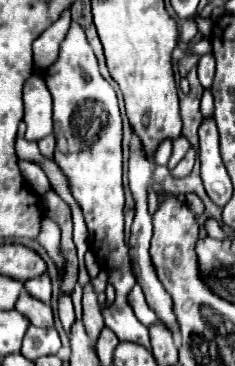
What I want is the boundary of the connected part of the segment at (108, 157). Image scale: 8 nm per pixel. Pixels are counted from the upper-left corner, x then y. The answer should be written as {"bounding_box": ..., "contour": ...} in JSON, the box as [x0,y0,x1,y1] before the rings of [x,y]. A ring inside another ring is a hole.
{"bounding_box":[44,22,150,350],"contour":[[[70,22],[70,28],[60,44],[56,62],[44,70],[44,80],[54,100],[54,160],[68,176],[72,194],[84,212],[88,246],[94,252],[100,268],[108,270],[110,284],[114,284],[116,288],[114,304],[102,308],[104,322],[118,336],[120,342],[134,342],[150,350],[148,328],[138,322],[130,304],[126,302],[126,294],[134,286],[136,278],[132,274],[128,246],[124,242],[122,118],[118,112],[116,92],[102,78],[98,70],[98,60],[90,44],[86,42],[86,34],[78,22]]]}

